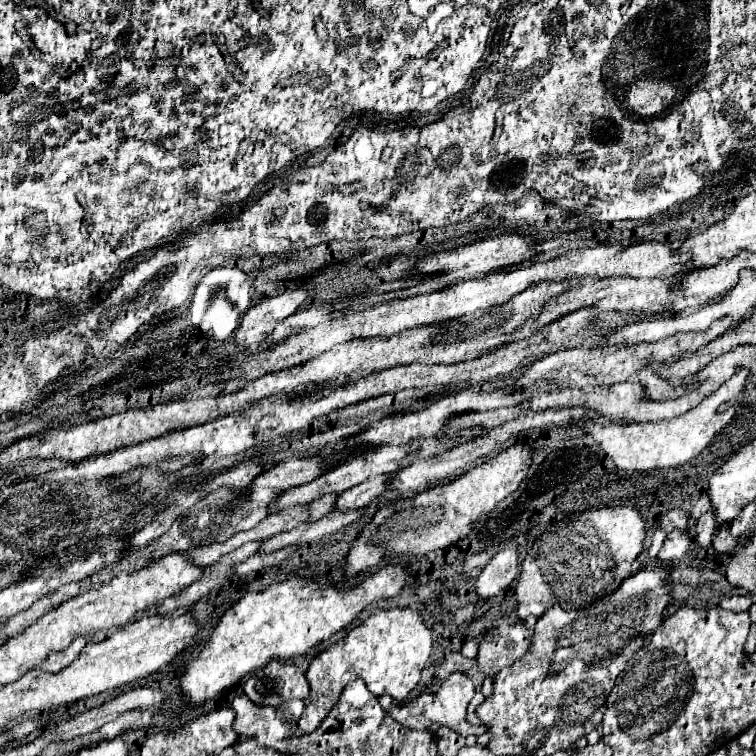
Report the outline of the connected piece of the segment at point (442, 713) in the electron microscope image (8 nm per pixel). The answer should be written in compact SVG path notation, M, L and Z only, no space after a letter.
M451 674L447 680L441 682L439 692L435 694L435 700L431 706L423 710L429 720L449 726L455 732L469 736L469 734L483 734L489 728L487 726L475 726L467 720L467 706L475 694L473 682L465 674Z

